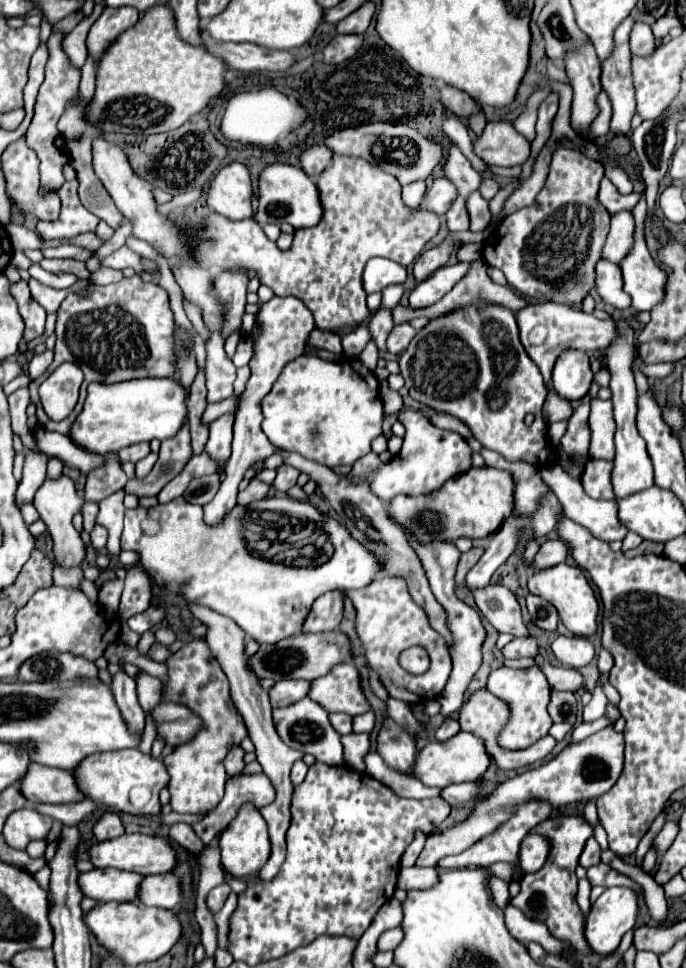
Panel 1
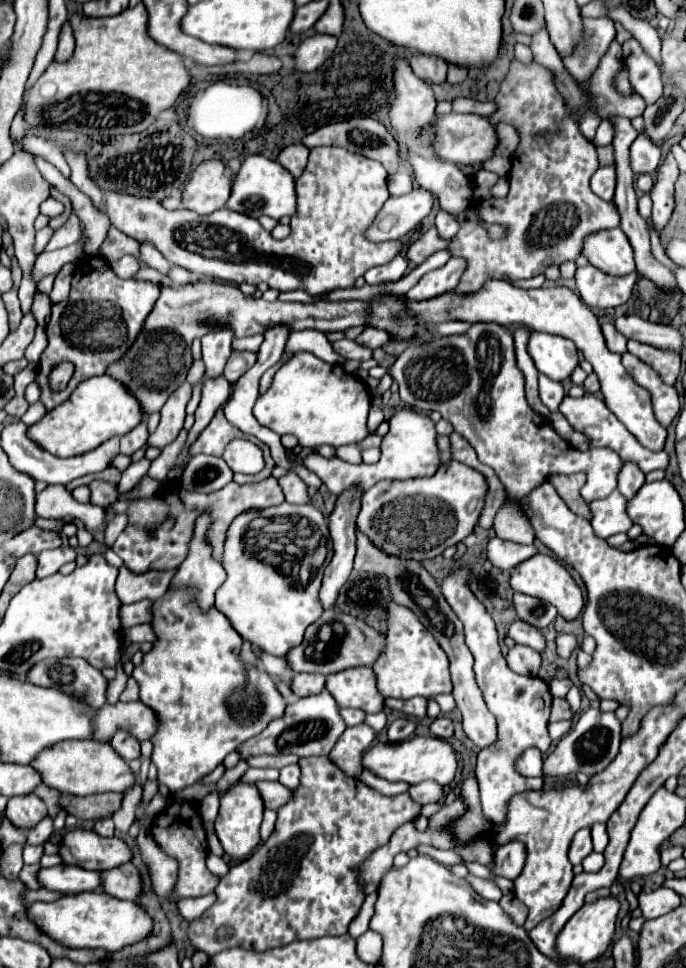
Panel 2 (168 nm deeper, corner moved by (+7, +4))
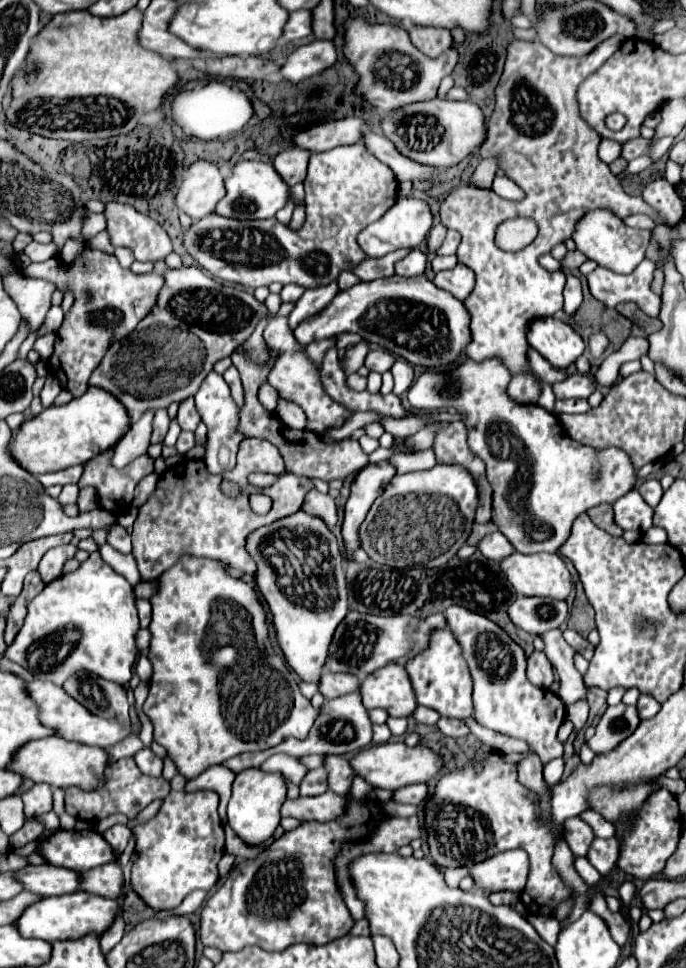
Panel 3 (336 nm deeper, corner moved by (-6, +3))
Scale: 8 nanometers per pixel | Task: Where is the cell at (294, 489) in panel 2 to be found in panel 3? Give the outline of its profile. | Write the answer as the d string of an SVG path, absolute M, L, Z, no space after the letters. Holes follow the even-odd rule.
M311 490L311 494L307 494L305 502L303 502L303 510L311 516L317 516L321 518L329 530L335 528L337 524L337 506L335 506L335 500L329 496L329 494L321 494L317 490Z

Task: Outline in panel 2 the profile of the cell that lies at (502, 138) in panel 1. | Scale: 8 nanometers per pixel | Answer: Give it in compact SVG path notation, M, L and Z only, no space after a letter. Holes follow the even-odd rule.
M448 113L438 117L434 123L434 131L438 135L438 153L442 159L452 161L456 165L482 165L484 161L494 157L494 151L498 147L498 133L496 125L488 117L480 115L458 115L458 113Z

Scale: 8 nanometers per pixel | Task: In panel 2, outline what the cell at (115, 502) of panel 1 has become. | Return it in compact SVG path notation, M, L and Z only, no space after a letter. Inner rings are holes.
M140 459L138 463L132 463L124 473L122 473L122 479L118 483L118 493L126 493L130 491L140 477L144 477L148 473L148 467L150 467L150 461L148 459Z

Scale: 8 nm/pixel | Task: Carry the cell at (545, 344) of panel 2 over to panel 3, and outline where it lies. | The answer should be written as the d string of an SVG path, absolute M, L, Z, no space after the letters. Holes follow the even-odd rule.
M555 316L535 318L527 326L527 342L535 348L553 368L565 370L585 350L583 338L563 320Z

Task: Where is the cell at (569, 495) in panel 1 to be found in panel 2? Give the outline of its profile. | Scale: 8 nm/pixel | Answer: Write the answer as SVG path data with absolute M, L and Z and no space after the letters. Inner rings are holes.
M614 491L604 499L592 501L590 505L590 523L600 539L608 539L610 535L628 531L632 527L632 521L626 517L626 499Z

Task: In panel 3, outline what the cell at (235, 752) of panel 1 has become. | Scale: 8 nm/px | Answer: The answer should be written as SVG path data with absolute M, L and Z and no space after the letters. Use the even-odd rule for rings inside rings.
M199 790L199 792L169 792L167 798L163 798L163 804L159 812L145 820L143 824L133 826L133 836L135 836L135 862L131 866L131 878L129 886L133 892L153 910L167 910L175 908L181 904L181 900L193 892L193 890L205 890L209 892L217 880L217 862L223 856L223 844L225 844L225 834L221 828L221 820L217 814L217 804L219 796L211 790Z

